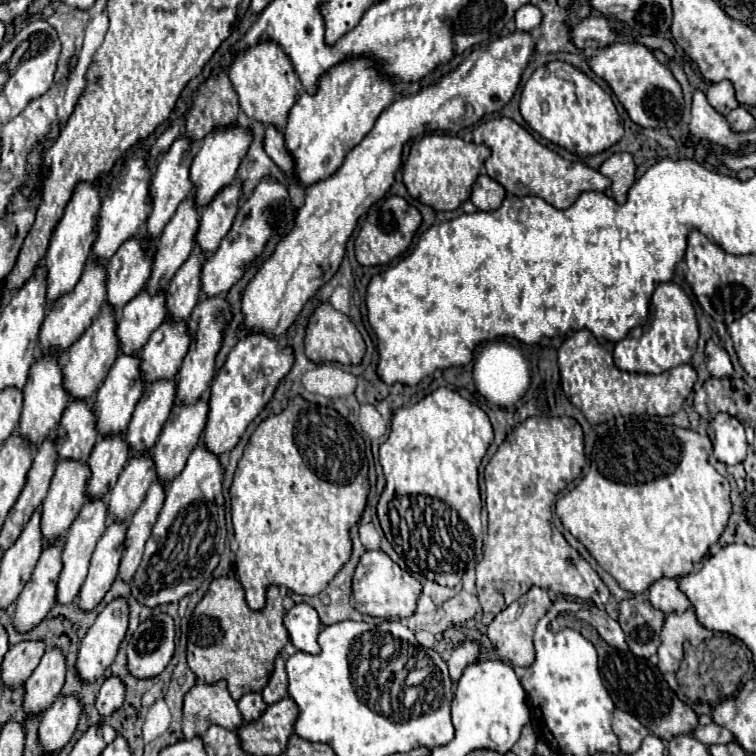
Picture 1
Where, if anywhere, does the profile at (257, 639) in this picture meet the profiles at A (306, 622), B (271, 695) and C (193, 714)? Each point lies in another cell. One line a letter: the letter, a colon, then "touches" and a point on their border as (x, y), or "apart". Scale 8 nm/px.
A: touches (285, 626)
B: touches (271, 672)
C: touches (226, 686)

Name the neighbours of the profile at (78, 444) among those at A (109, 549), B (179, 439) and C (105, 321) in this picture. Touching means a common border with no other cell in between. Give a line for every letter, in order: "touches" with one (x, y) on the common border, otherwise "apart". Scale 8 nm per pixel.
A: apart
B: apart
C: touches (79, 397)

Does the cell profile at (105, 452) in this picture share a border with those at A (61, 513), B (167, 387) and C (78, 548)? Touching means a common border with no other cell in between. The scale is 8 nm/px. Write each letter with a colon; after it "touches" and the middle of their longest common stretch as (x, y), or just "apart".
A: touches (86, 481)
B: touches (127, 444)
C: touches (96, 499)

